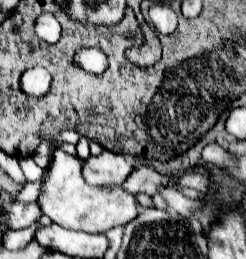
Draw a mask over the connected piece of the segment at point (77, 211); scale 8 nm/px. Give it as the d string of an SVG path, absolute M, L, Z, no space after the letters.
M60 148L54 152L54 164L50 168L50 174L44 176L46 184L38 200L38 204L42 206L42 214L50 216L60 226L86 230L86 232L108 232L110 228L124 226L138 216L136 194L130 194L116 184L100 186L100 188L92 186L84 180L82 168L84 168L82 158L64 154Z

